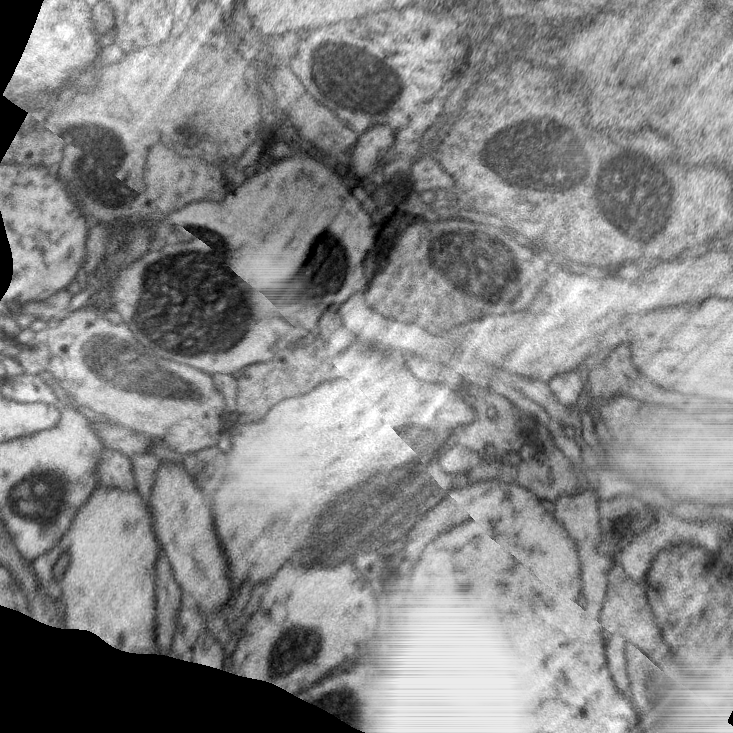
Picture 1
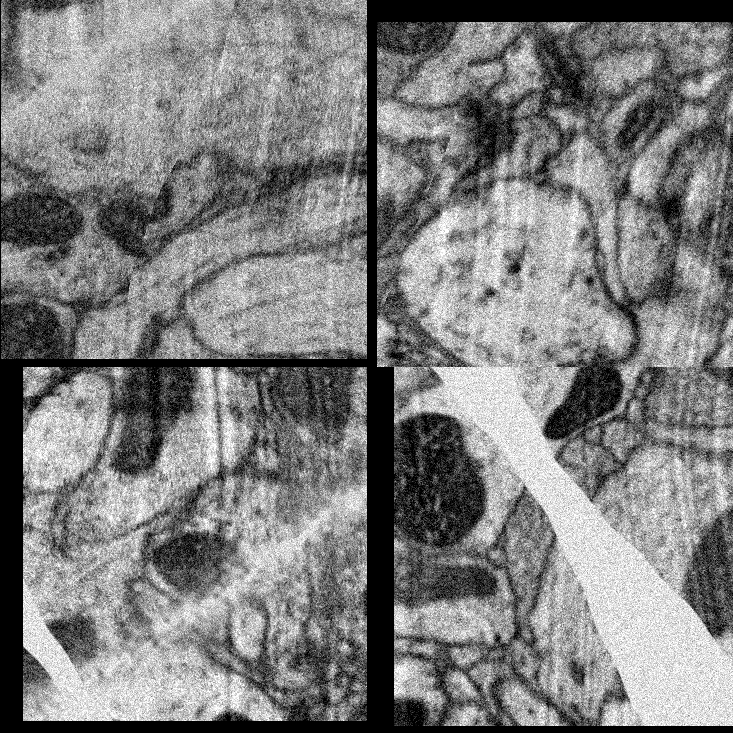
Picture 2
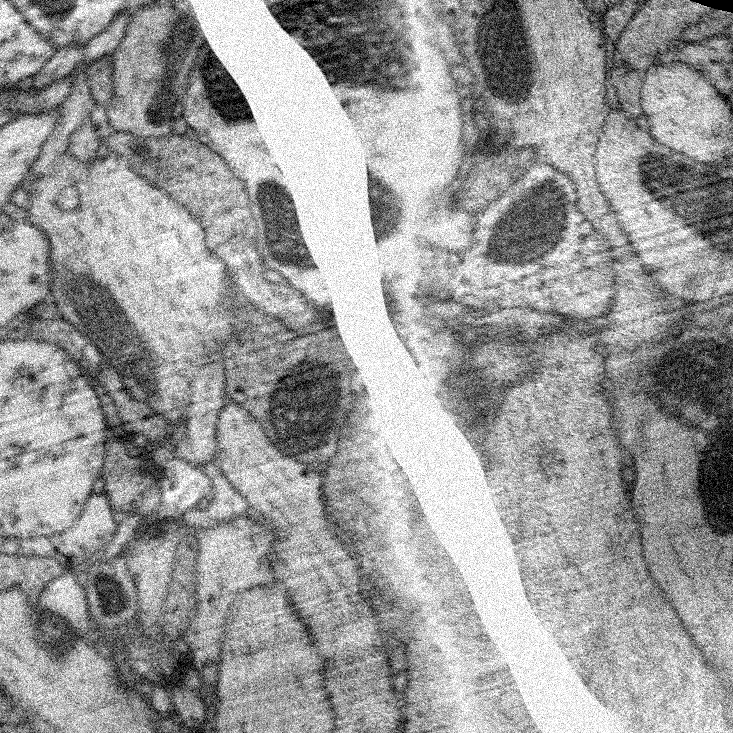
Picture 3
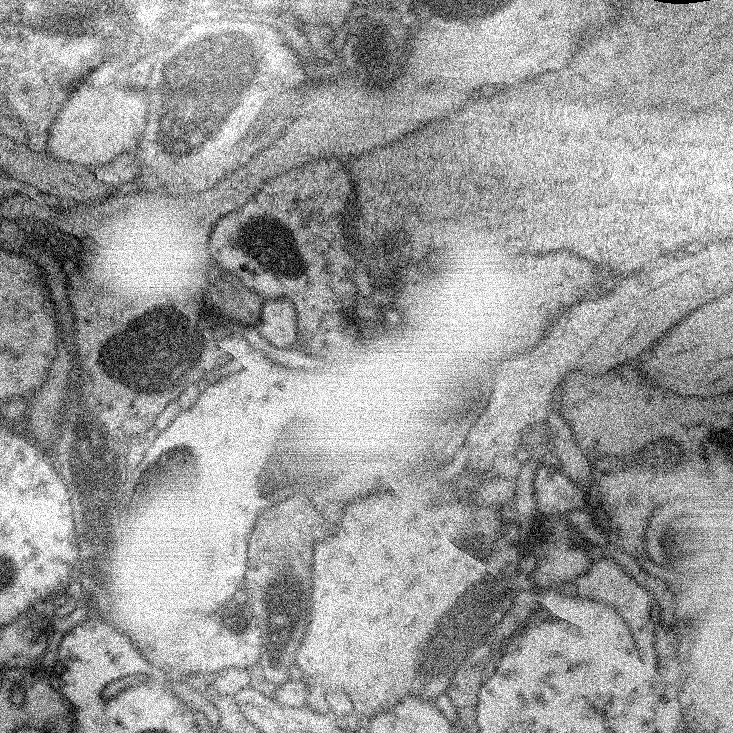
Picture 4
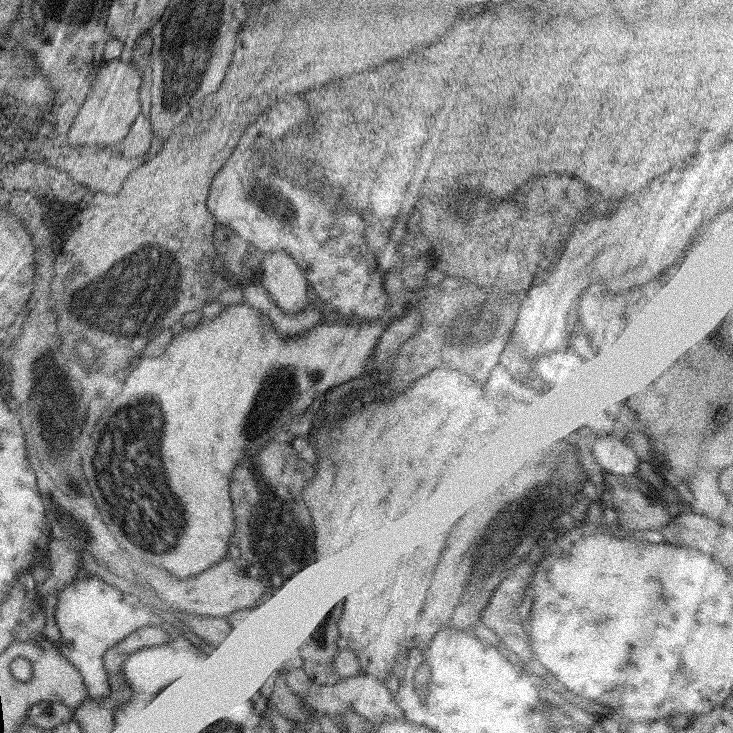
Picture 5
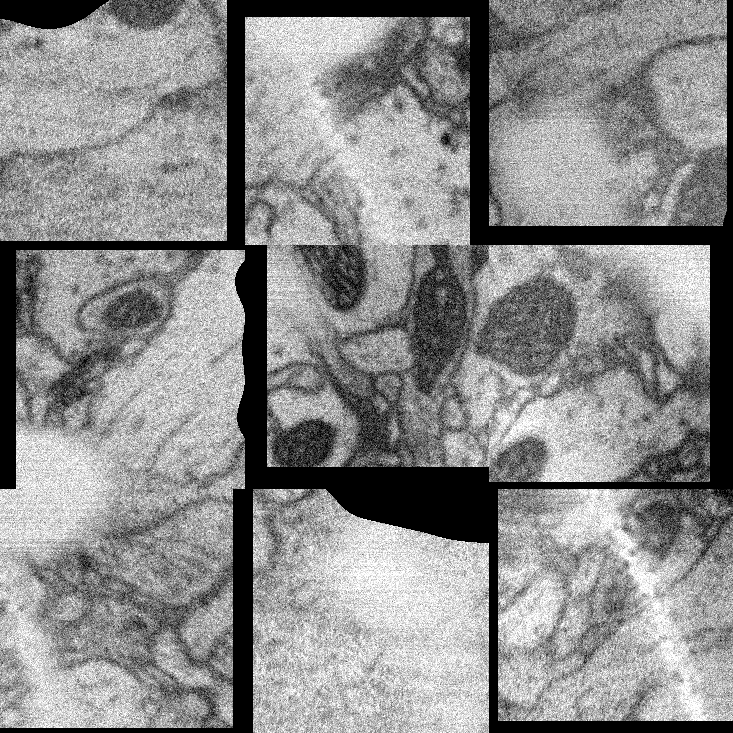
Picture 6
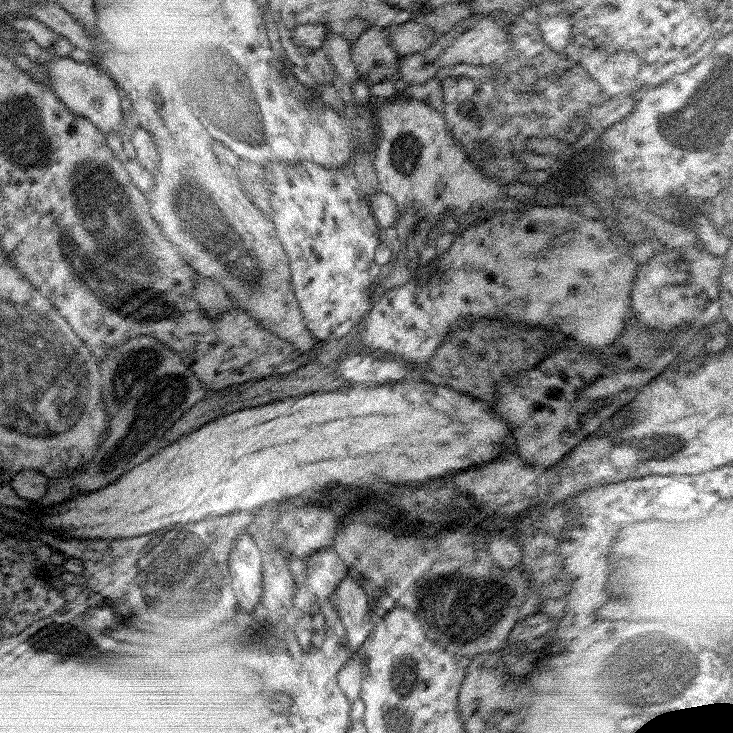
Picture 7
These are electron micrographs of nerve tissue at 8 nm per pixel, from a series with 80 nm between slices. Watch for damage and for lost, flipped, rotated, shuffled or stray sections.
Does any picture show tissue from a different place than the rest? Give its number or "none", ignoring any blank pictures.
7

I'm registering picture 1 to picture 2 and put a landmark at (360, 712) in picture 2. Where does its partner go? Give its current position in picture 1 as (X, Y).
(443, 240)

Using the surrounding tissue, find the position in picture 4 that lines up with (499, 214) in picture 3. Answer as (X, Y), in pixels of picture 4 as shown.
(259, 274)

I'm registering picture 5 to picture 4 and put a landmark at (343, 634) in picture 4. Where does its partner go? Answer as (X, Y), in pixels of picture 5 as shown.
(371, 595)

